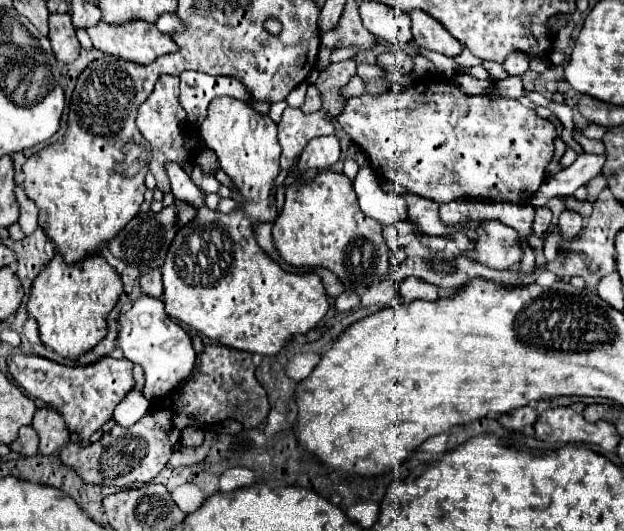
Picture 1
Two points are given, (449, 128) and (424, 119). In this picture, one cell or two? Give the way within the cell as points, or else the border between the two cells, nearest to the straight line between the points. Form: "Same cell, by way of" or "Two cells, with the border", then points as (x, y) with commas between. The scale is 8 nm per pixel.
Same cell, by way of (437, 120)

